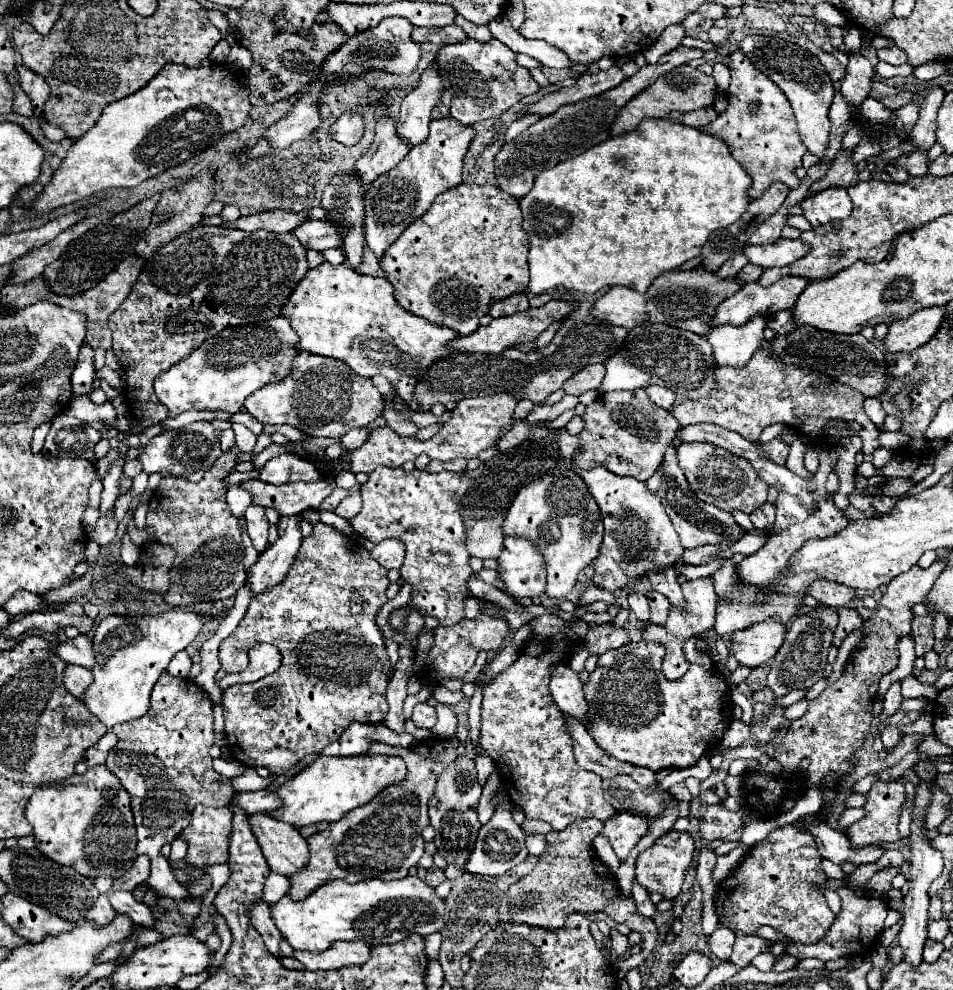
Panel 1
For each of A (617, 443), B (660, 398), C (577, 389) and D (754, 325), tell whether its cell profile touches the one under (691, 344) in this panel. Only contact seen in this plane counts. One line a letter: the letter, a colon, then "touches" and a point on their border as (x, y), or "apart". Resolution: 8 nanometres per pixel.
A: touches (624, 389)
B: touches (662, 385)
C: touches (604, 376)
D: touches (712, 350)

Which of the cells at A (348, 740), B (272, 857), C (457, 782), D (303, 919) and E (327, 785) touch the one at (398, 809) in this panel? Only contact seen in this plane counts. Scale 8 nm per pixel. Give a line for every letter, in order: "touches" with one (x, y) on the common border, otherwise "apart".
A: touches (389, 744)
B: touches (308, 858)
C: touches (434, 789)
D: touches (346, 882)
E: touches (384, 789)

